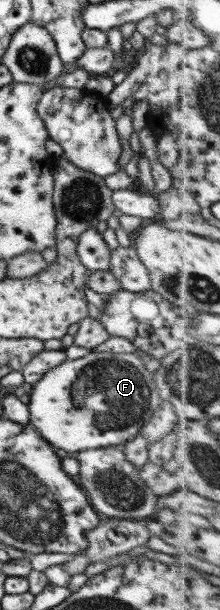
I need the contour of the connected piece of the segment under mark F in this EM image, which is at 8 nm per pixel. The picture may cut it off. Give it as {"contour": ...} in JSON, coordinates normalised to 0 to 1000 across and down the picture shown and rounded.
{"contour":[[[423,574],[391,584],[345,590],[300,590],[282,597],[227,605],[200,616],[150,631],[127,659],[132,697],[150,700],[168,710],[191,711],[200,723],[227,725],[245,731],[245,738],[282,736],[309,746],[364,743],[382,738],[491,736],[495,733],[555,733],[586,721],[609,720],[641,710],[645,702],[673,695],[677,687],[695,682],[695,675],[723,667],[732,652],[700,626],[695,610],[655,602],[655,595],[614,579],[591,580],[518,580],[518,577],[427,577]]]}

